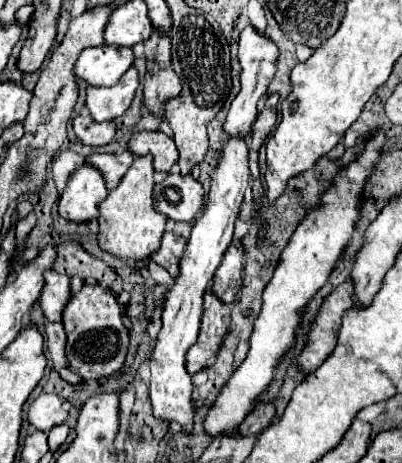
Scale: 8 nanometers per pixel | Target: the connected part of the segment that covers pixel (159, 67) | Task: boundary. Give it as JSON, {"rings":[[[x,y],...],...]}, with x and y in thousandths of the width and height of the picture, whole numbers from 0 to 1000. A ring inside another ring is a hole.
{"rings":[[[378,65],[378,78],[358,86],[363,117],[363,173],[358,173],[358,225],[388,251],[408,251],[408,216],[443,207],[453,181],[423,138],[423,82],[418,69]]]}

